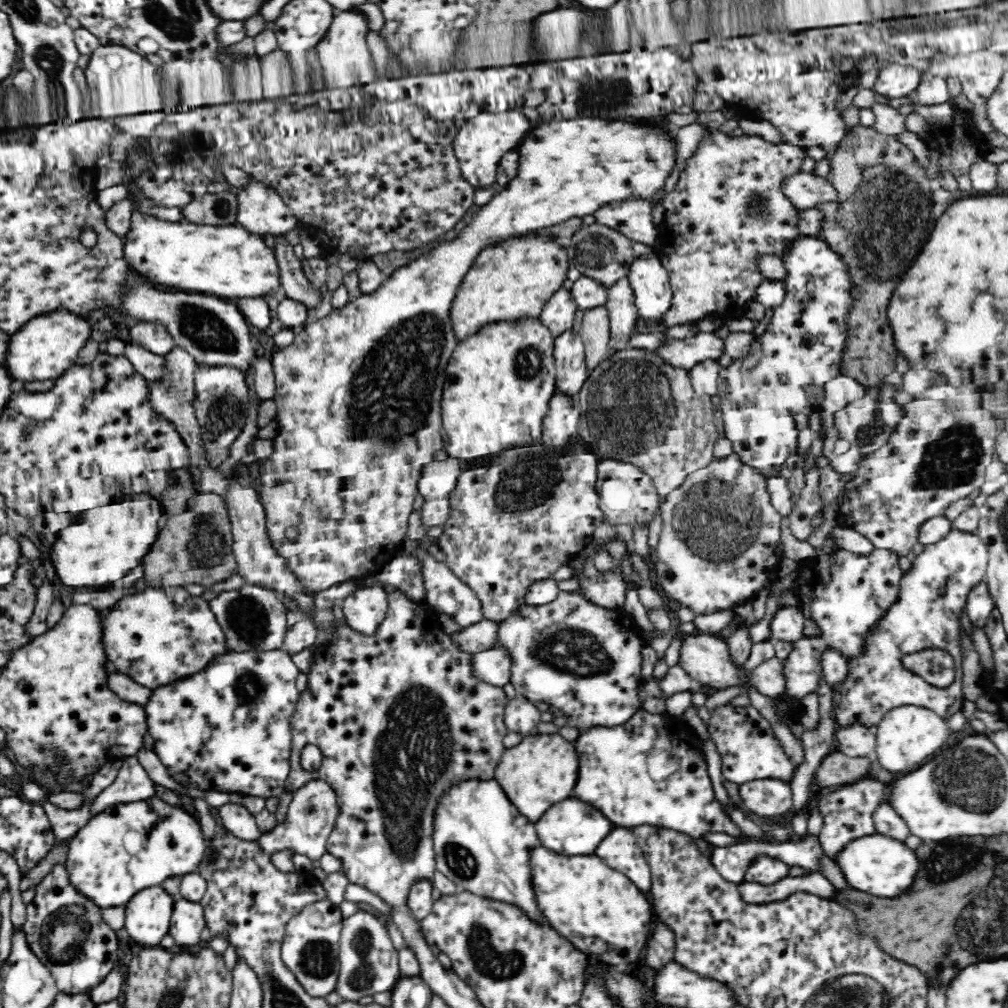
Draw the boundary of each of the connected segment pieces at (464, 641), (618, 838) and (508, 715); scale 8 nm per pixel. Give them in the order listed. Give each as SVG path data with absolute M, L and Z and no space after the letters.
M480 619L476 624L461 628L449 637L460 652L474 654L495 646L496 631L496 621Z
M612 830L606 840L598 846L596 854L604 858L604 862L610 868L616 868L624 872L638 888L644 892L650 891L652 886L652 875L650 865L638 845L636 836L632 836L628 830Z
M519 696L507 702L504 711L504 723L508 733L519 735L534 735L538 726L541 712L530 703Z

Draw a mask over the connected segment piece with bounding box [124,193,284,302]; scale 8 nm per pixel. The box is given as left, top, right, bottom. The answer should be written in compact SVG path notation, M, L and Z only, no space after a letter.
M133 193L129 194L130 200L136 212L132 212L132 228L128 234L128 242L124 246L127 263L136 268L140 274L144 274L148 280L154 280L158 284L170 284L175 289L192 290L192 292L204 292L204 294L216 294L224 298L238 299L266 299L284 296L281 284L281 271L275 251L264 242L258 234L248 231L246 227L236 223L230 226L212 226L207 224L194 224L184 220L184 224L170 224L154 220L138 212L138 199Z

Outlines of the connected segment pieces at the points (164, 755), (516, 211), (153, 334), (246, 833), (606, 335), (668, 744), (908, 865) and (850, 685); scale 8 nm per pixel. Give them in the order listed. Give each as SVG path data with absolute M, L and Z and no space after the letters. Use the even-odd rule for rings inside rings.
M283 648L271 651L247 650L236 652L230 650L212 659L201 671L186 678L163 684L161 687L156 687L152 690L152 694L150 694L144 704L147 732L154 739L154 752L158 754L160 761L168 768L170 777L182 783L182 785L196 787L201 791L232 792L263 799L282 795L291 767L291 719L300 698L299 691L296 689L298 670L299 668L294 664L292 657Z
M598 118L546 122L540 128L530 130L526 140L517 149L520 160L516 178L512 178L510 182L499 188L499 191L485 205L480 205L471 220L458 226L456 238L442 241L436 248L420 255L402 268L397 266L373 293L363 294L355 302L348 303L340 310L333 309L325 318L302 328L290 346L270 351L276 382L273 399L278 407L276 416L278 434L273 438L274 452L260 462L261 473L255 479L255 488L259 501L264 505L267 519L266 528L268 536L272 539L272 545L278 549L278 555L284 556L288 561L290 571L294 572L294 576L300 580L300 583L311 591L319 593L336 583L351 581L352 578L358 578L358 576L366 578L372 576L374 572L378 572L386 563L389 563L390 559L398 556L401 540L407 536L408 516L412 514L415 498L419 494L417 482L421 475L421 468L434 460L436 450L443 448L441 399L444 368L446 368L448 358L452 356L456 344L460 341L456 338L452 326L450 310L456 292L474 265L476 258L491 245L497 245L511 237L525 235L526 232L549 228L554 224L566 222L566 220L594 215L598 208L608 206L614 200L652 201L654 194L663 190L664 182L669 176L668 172L671 172L676 165L677 156L674 146L676 144L668 138L668 134L662 126L608 122L608 120L598 120Z
M138 322L129 330L132 342L152 354L165 357L175 347L173 338L164 326Z
M225 804L218 809L218 816L223 827L240 840L256 840L262 834L252 815L244 807L236 804Z
M605 307L584 311L584 319L579 335L585 346L588 371L593 371L609 354L611 328L609 313Z
M642 708L622 726L590 728L576 740L580 778L574 794L596 806L618 826L626 828L646 824L667 828L692 839L703 838L712 832L743 835L740 826L729 818L716 799L704 754L684 742L672 744L670 736L675 723L667 713L652 714ZM654 754L677 757L681 770L670 775L666 782L654 782L648 774L648 756Z
M876 833L861 836L846 844L839 857L840 869L845 875L850 888L880 898L896 898L908 892L914 884L914 876L918 874L919 859L917 853L901 840Z
M952 529L942 540L927 544L918 555L910 556L910 568L903 572L900 579L897 599L886 609L877 623L865 634L861 653L846 659L847 674L839 683L830 685L832 690L831 713L840 729L857 725L870 728L877 727L884 714L893 708L903 706L918 706L933 710L937 716L946 720L958 711L962 711L964 694L962 693L962 614L966 608L966 600L972 588L980 584L987 572L989 552L984 541L974 532L964 532ZM942 649L954 657L955 679L946 688L935 687L926 682L921 676L914 674L911 669L903 667L902 658L921 650Z

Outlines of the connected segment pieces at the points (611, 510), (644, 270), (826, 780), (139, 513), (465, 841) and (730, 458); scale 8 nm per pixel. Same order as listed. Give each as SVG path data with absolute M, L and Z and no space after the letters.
M616 460L598 461L595 485L604 523L612 527L630 526L632 530L636 530L636 528L649 528L657 518L660 496L652 477L642 472L641 468Z
M656 252L646 258L637 258L630 268L628 278L640 319L663 326L664 316L673 304L673 292L668 273Z
M837 750L829 753L814 771L814 782L823 791L852 784L868 776L868 758L851 758Z
M134 494L124 501L97 506L83 514L83 520L72 523L56 533L50 560L58 580L78 590L109 585L141 564L149 546L157 539L156 524L162 516L160 503L147 494Z
M495 780L463 781L440 799L434 810L434 848L437 870L445 874L460 890L500 902L517 905L534 924L546 926L546 918L538 908L532 880L531 852L538 844L536 828L530 819L522 815Z
M732 451L728 456L714 457L706 468L692 471L680 487L665 496L659 511L662 524L654 556L649 559L653 560L652 570L660 588L695 613L734 609L751 601L778 577L782 556L780 523L783 517L771 503L766 476L742 462L738 453Z

